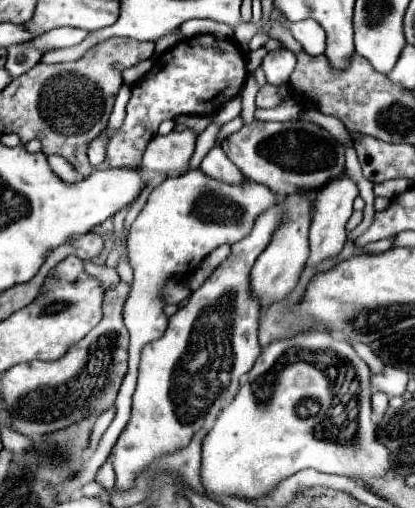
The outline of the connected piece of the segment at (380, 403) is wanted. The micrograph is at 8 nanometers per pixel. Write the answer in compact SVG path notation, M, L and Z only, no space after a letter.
M375 392L373 394L373 412L377 416L383 416L385 410L387 410L387 406L389 406L389 396L385 392Z

